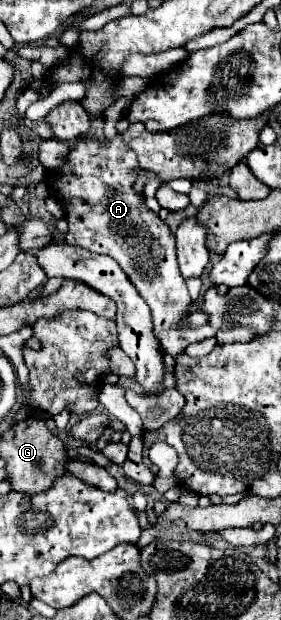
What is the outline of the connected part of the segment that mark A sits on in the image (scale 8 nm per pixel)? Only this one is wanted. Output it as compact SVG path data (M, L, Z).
M120 134L106 142L80 136L72 142L64 166L50 172L46 186L68 220L64 244L80 246L92 254L106 254L120 264L128 280L150 306L154 334L164 352L176 358L184 354L188 344L200 342L210 334L186 324L192 298L176 264L176 240L168 224L146 208L144 196L134 192L134 182L140 172L142 168L136 154L124 144Z

